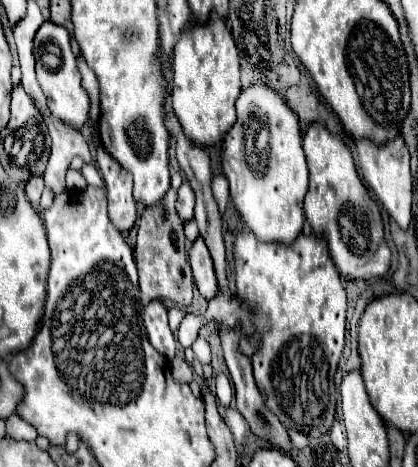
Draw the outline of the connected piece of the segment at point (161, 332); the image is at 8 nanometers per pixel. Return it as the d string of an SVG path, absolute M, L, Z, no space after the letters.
M153 300L143 310L143 324L147 338L167 360L175 358L175 338L167 324L167 310L159 300Z

